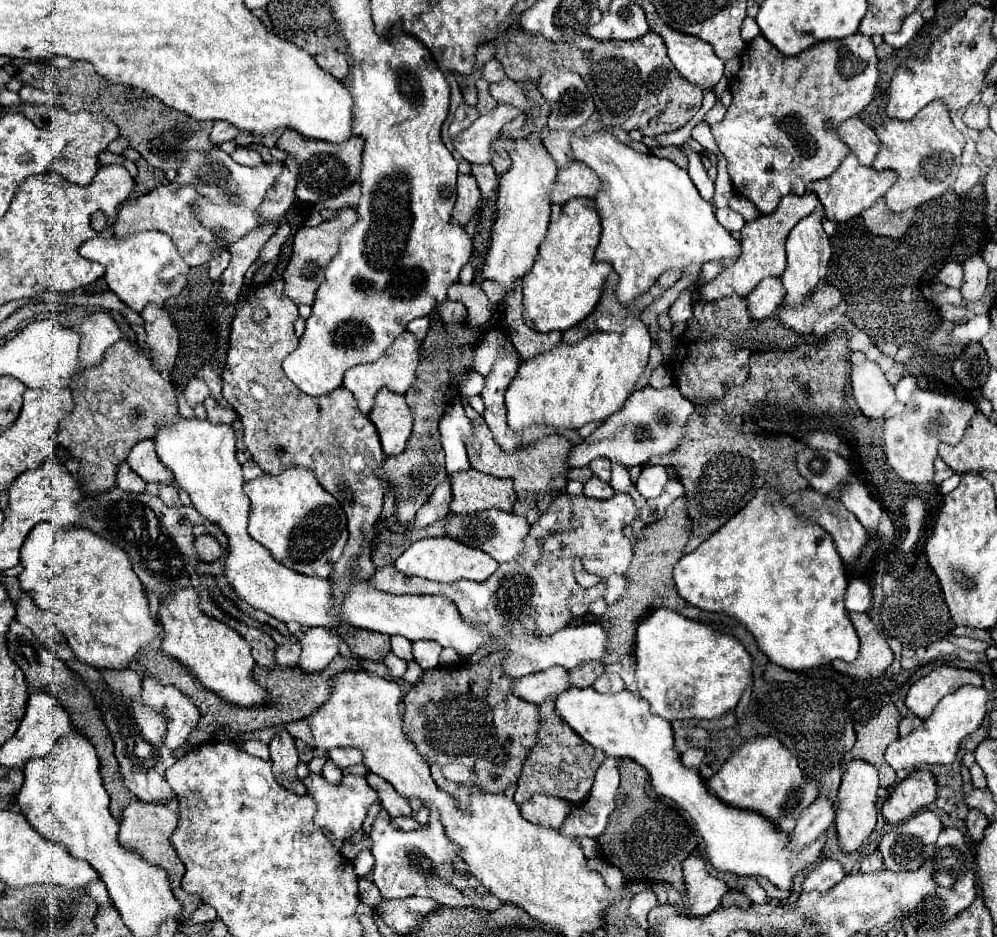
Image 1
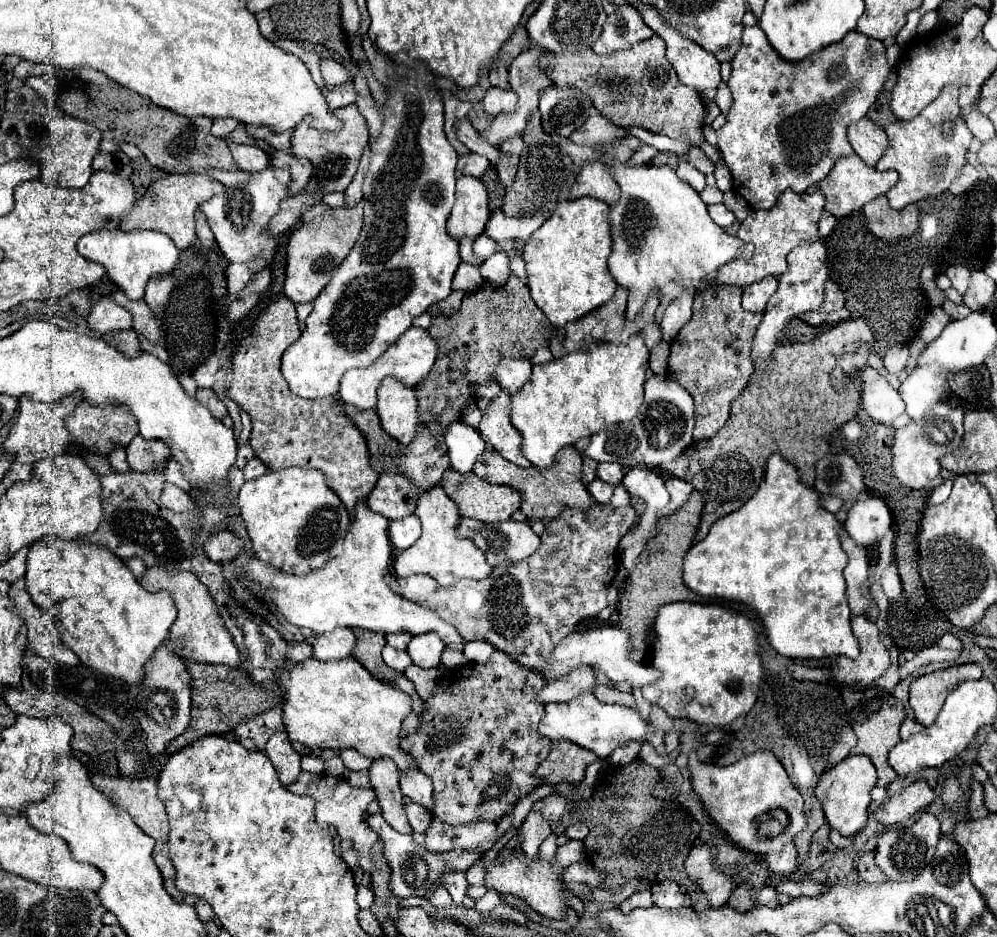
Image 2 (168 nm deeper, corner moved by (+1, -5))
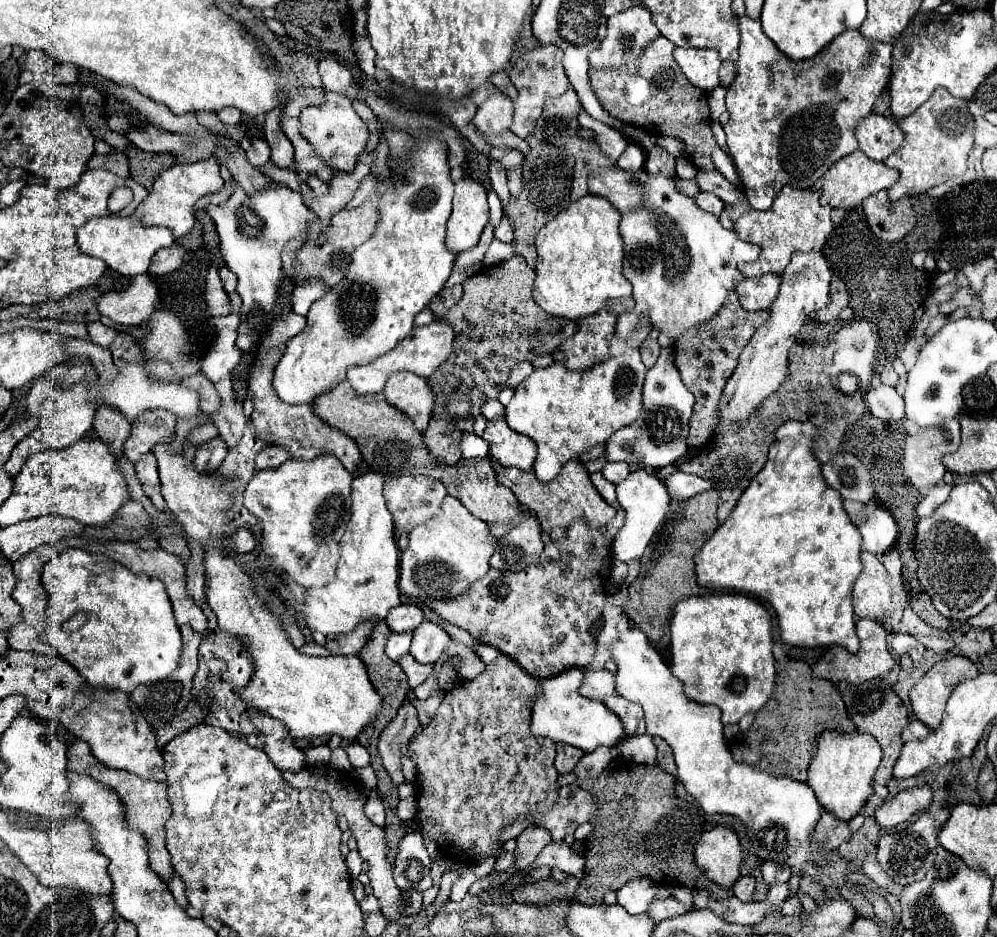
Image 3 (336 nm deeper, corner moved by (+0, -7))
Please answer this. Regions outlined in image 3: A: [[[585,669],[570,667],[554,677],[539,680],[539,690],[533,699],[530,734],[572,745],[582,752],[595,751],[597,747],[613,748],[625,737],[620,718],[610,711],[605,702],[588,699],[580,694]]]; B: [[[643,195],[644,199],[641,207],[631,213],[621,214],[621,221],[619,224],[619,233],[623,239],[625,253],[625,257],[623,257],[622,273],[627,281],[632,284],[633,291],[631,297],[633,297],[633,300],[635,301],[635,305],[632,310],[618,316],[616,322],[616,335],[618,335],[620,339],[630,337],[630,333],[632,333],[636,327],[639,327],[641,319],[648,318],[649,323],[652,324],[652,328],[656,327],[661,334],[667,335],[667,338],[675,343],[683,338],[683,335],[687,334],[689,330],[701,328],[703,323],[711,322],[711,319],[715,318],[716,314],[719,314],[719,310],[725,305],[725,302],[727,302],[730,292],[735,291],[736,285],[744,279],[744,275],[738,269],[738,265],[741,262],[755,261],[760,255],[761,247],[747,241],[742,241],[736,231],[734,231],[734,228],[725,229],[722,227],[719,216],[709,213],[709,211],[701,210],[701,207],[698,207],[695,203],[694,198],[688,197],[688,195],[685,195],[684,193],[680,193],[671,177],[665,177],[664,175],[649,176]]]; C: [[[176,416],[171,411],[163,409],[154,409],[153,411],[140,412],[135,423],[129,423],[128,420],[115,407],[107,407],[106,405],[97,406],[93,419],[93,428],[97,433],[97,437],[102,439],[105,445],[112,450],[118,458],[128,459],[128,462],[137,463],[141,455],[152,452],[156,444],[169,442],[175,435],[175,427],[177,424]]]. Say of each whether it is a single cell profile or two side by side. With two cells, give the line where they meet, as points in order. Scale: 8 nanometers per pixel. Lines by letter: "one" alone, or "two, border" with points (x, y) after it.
A: one
B: one
C: two, border (131, 424), (128, 436), (122, 446), (122, 456)

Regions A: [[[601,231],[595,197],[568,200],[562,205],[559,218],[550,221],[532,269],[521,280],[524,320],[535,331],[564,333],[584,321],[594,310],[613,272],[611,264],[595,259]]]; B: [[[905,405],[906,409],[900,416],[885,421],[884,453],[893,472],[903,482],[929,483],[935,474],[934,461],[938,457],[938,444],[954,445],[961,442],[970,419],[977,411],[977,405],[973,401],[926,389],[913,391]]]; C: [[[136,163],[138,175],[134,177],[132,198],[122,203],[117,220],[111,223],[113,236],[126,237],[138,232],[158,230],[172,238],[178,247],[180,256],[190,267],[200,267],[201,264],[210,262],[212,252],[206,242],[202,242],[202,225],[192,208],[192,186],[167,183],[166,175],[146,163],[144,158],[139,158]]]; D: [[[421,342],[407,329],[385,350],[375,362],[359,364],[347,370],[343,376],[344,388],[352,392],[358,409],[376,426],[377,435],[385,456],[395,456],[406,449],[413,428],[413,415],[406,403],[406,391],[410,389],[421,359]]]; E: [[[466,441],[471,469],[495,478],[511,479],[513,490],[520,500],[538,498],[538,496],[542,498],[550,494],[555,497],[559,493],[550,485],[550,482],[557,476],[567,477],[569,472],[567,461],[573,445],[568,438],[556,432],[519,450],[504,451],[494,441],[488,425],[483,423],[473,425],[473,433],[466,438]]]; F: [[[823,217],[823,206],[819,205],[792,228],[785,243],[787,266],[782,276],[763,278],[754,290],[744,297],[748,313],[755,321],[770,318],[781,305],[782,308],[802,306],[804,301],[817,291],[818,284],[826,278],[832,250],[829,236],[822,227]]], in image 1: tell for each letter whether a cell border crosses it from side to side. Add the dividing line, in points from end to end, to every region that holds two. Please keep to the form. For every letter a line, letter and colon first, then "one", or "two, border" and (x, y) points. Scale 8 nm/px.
A: one
B: one
C: two, border (167, 183), (158, 185), (140, 195), (132, 196)
D: two, border (404, 395), (392, 391), (387, 386), (383, 386), (375, 394), (374, 404), (367, 415)
E: one
F: two, border (779, 276), (784, 292), (781, 304)

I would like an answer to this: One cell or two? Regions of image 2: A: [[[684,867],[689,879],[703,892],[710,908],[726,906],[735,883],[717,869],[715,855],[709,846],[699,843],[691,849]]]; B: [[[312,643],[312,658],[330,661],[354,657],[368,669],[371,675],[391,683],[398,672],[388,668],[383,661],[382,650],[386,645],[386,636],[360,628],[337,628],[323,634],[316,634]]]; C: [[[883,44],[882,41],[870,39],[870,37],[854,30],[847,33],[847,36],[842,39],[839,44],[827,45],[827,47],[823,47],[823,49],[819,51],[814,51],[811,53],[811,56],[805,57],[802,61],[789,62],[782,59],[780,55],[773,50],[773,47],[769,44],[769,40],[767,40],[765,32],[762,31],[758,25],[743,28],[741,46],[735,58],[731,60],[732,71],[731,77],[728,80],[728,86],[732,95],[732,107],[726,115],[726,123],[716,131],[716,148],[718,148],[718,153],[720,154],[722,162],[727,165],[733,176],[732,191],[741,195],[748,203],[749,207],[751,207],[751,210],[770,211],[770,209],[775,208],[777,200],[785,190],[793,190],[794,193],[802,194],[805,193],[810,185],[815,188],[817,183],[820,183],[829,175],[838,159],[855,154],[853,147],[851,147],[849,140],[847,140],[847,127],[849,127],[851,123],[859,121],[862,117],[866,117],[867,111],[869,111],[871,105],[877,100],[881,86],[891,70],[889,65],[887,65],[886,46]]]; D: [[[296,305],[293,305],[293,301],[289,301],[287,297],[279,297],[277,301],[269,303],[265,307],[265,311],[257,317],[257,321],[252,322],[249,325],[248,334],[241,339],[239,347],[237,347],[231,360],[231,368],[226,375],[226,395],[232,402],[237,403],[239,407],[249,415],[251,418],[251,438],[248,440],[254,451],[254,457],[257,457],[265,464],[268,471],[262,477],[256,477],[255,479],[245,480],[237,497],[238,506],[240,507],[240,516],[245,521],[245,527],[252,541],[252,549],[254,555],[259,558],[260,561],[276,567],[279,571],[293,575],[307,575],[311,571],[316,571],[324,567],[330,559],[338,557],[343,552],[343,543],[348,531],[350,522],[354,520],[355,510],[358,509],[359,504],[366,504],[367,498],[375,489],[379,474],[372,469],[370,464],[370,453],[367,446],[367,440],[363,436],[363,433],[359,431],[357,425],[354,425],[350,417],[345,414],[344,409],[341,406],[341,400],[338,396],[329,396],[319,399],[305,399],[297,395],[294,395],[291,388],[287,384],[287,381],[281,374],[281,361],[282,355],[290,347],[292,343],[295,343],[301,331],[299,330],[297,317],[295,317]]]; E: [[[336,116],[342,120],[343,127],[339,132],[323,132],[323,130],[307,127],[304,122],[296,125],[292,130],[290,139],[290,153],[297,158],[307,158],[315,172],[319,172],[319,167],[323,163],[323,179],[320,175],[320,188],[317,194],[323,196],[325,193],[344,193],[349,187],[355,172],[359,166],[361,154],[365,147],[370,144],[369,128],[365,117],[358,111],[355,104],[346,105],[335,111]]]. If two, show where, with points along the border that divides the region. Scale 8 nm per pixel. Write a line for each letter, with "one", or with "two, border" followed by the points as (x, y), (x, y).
A: one
B: two, border (352, 628), (355, 642), (350, 655)
C: one
D: two, border (268, 470), (289, 466), (316, 468), (322, 473), (327, 486), (339, 499), (351, 520)
E: one

